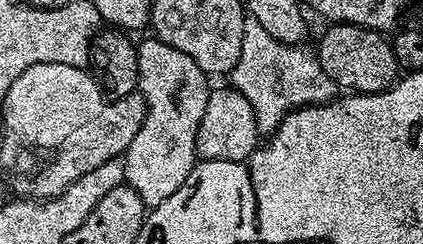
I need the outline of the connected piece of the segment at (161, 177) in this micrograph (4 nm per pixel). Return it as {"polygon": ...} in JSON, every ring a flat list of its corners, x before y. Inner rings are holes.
{"polygon":[[148,36,148,39,137,45,138,52,138,93,143,96,148,105,148,112,144,117,142,128,138,128,138,136,130,140,128,149,124,151,124,180,127,186,134,188,138,196,142,196,145,207,151,208,162,204,162,200,170,200,182,184,186,184,186,176,196,167,198,155,196,141,198,140,198,124,202,124,202,116,206,113,206,100,210,89,209,75,194,64,186,52,178,52,178,48,170,48,160,38]]}

